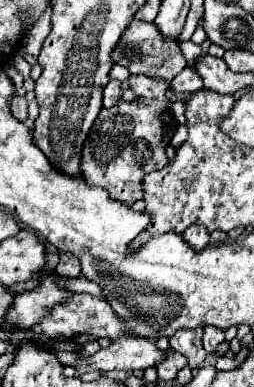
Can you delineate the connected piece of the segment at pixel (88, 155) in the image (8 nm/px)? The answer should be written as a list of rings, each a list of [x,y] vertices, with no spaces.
[[[131,75],[129,83],[137,97],[131,103],[117,101],[111,109],[101,109],[83,145],[81,163],[85,183],[105,187],[109,197],[125,205],[141,199],[143,175],[163,169],[169,163],[165,147],[179,125],[171,113],[171,101],[165,95],[169,91],[169,81],[149,79],[147,75]]]

